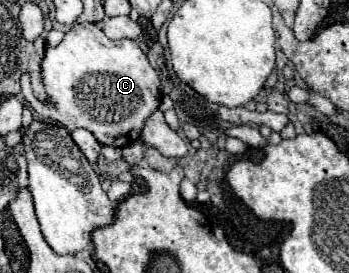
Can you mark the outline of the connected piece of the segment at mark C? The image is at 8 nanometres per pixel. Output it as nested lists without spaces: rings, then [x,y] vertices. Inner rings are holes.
[[[75,24],[59,46],[47,48],[43,62],[41,62],[41,80],[47,92],[47,100],[37,100],[29,76],[21,76],[21,94],[31,104],[31,108],[49,122],[57,122],[65,126],[69,132],[77,128],[89,130],[101,144],[109,146],[129,146],[139,140],[139,134],[143,130],[145,118],[153,114],[153,110],[159,108],[161,102],[161,88],[159,88],[159,76],[149,64],[143,50],[135,44],[135,40],[109,40],[103,30],[97,24]]]

